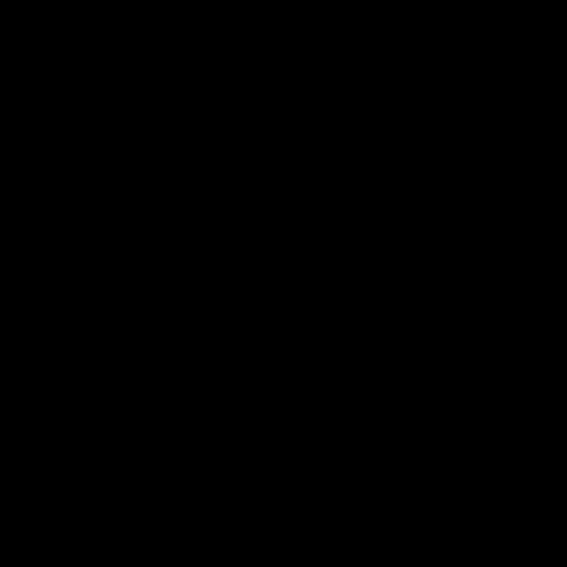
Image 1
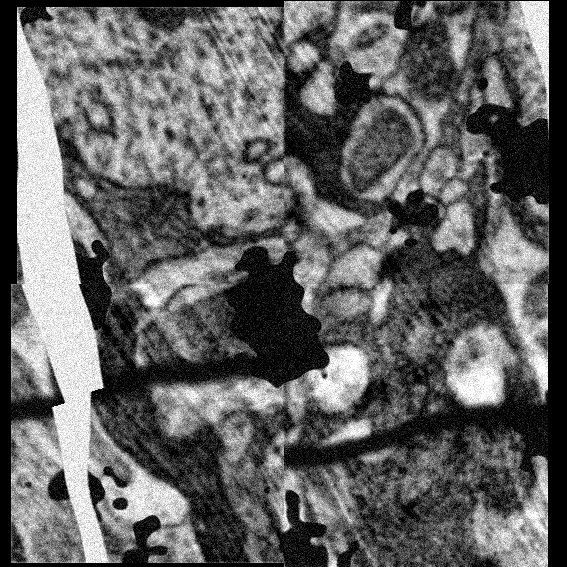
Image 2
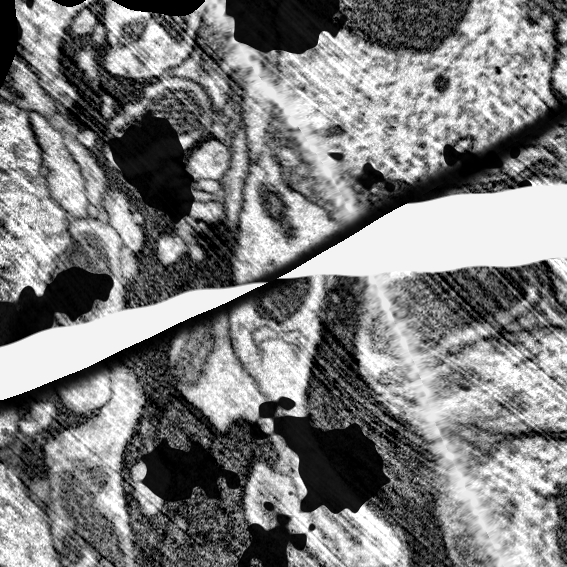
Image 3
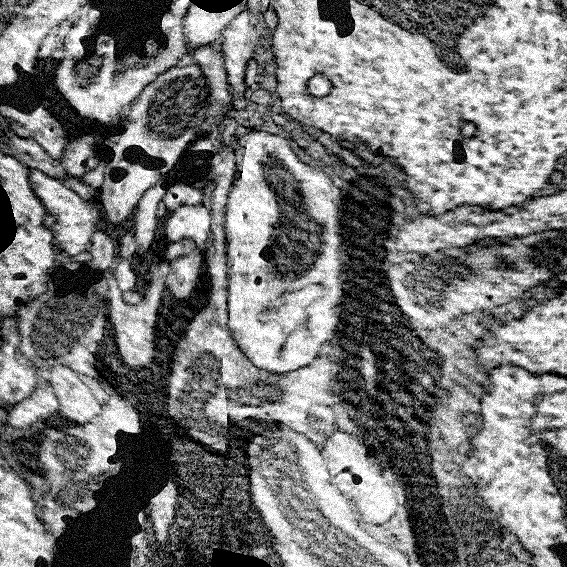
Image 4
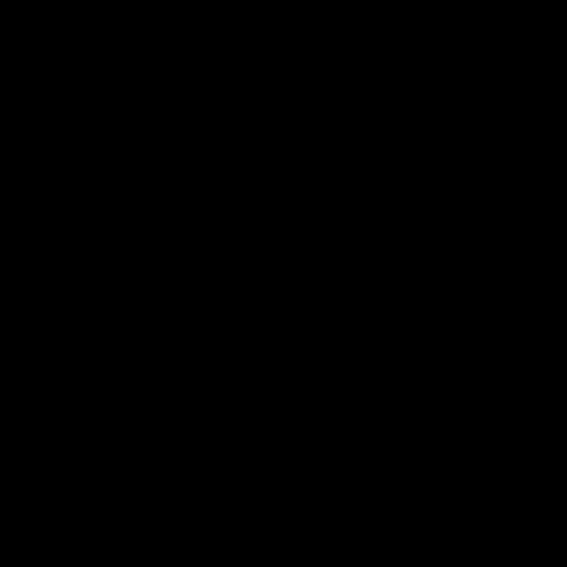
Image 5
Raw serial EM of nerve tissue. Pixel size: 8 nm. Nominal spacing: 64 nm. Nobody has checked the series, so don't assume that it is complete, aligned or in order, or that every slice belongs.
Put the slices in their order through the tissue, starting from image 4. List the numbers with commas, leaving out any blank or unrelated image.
4, 3, 2

